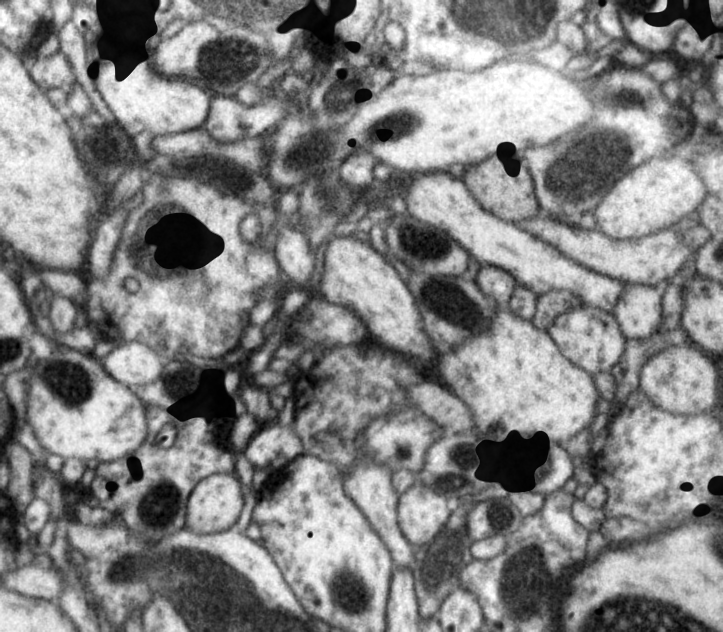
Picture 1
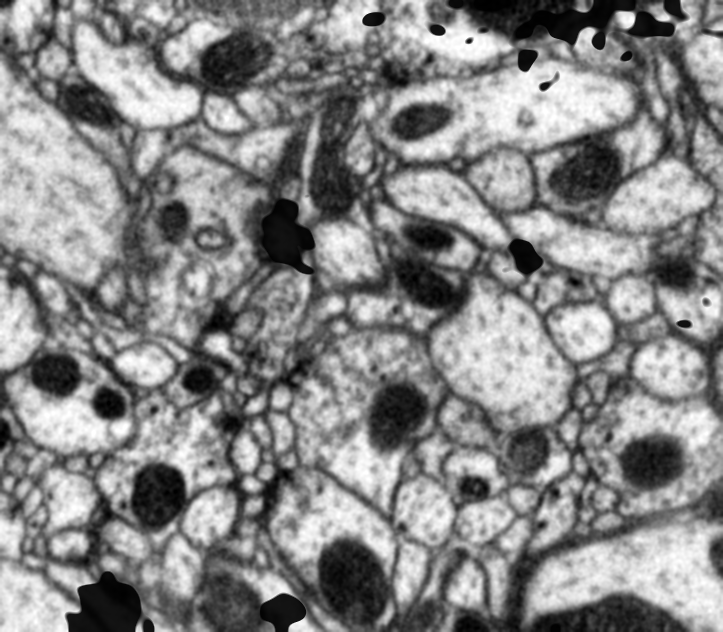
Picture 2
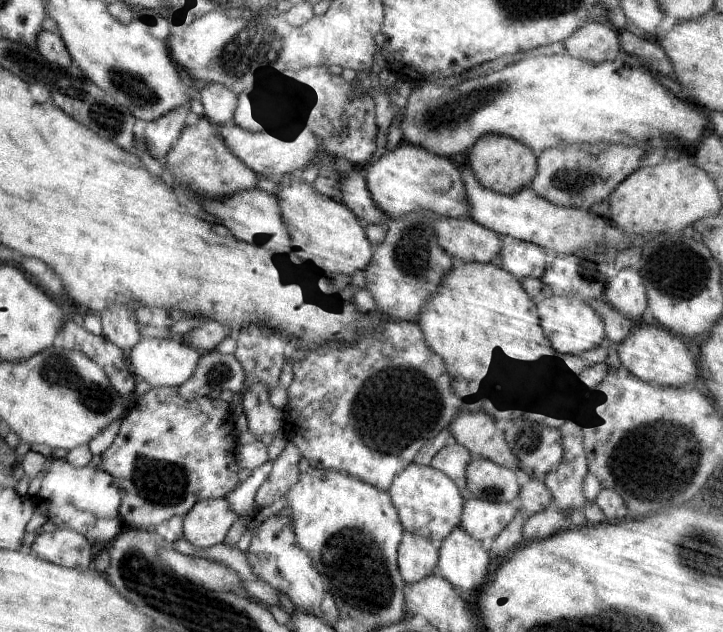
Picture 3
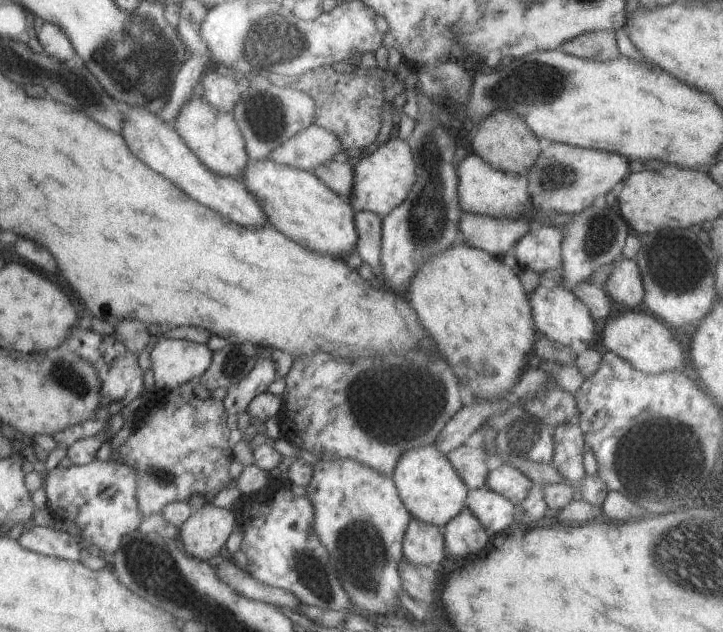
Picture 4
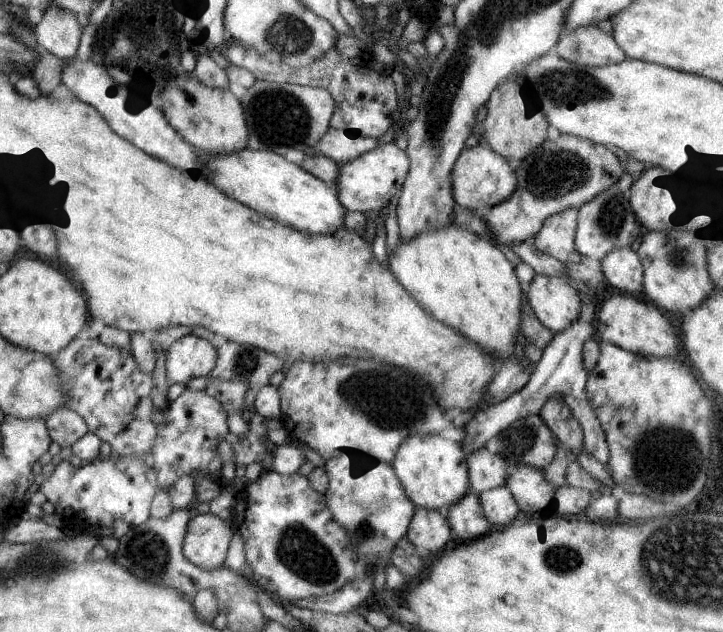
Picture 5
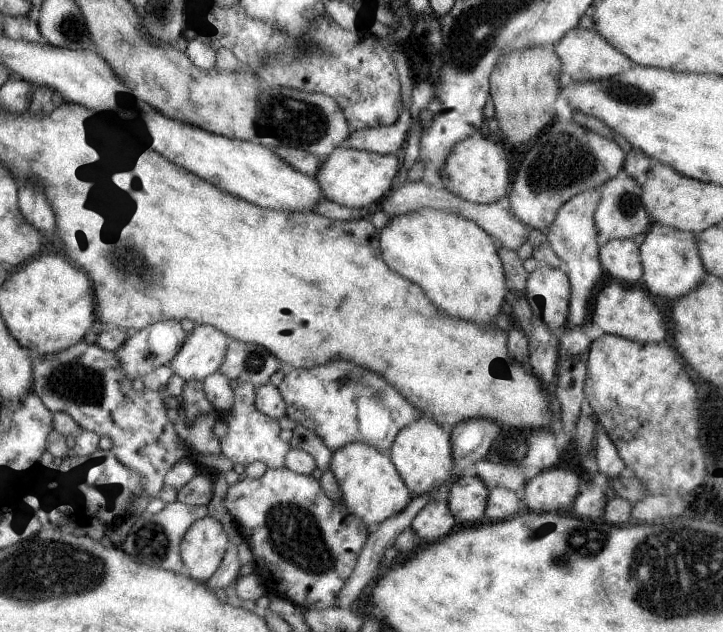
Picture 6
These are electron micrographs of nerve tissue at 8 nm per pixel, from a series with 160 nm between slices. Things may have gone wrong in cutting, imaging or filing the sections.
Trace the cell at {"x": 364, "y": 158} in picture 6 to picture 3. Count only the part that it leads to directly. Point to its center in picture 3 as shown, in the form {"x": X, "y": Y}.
{"x": 406, "y": 179}

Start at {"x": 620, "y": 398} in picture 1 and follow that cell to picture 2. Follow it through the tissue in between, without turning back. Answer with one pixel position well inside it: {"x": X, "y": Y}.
{"x": 618, "y": 362}

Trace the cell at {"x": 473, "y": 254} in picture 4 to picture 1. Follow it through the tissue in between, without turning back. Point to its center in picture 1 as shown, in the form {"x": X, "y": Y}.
{"x": 516, "y": 379}

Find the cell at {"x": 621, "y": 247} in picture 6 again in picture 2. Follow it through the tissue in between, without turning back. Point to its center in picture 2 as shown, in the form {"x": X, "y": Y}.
{"x": 632, "y": 299}

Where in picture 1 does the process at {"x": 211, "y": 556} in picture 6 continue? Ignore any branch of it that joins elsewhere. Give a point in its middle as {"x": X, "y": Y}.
{"x": 217, "y": 503}

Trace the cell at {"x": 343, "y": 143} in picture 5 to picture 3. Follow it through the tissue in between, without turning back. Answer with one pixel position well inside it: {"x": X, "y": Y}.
{"x": 280, "y": 152}

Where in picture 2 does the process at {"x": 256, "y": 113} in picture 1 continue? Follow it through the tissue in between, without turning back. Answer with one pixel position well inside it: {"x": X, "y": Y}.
{"x": 220, "y": 113}

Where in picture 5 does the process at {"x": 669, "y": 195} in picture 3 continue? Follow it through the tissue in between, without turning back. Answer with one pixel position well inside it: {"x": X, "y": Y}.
{"x": 662, "y": 201}

